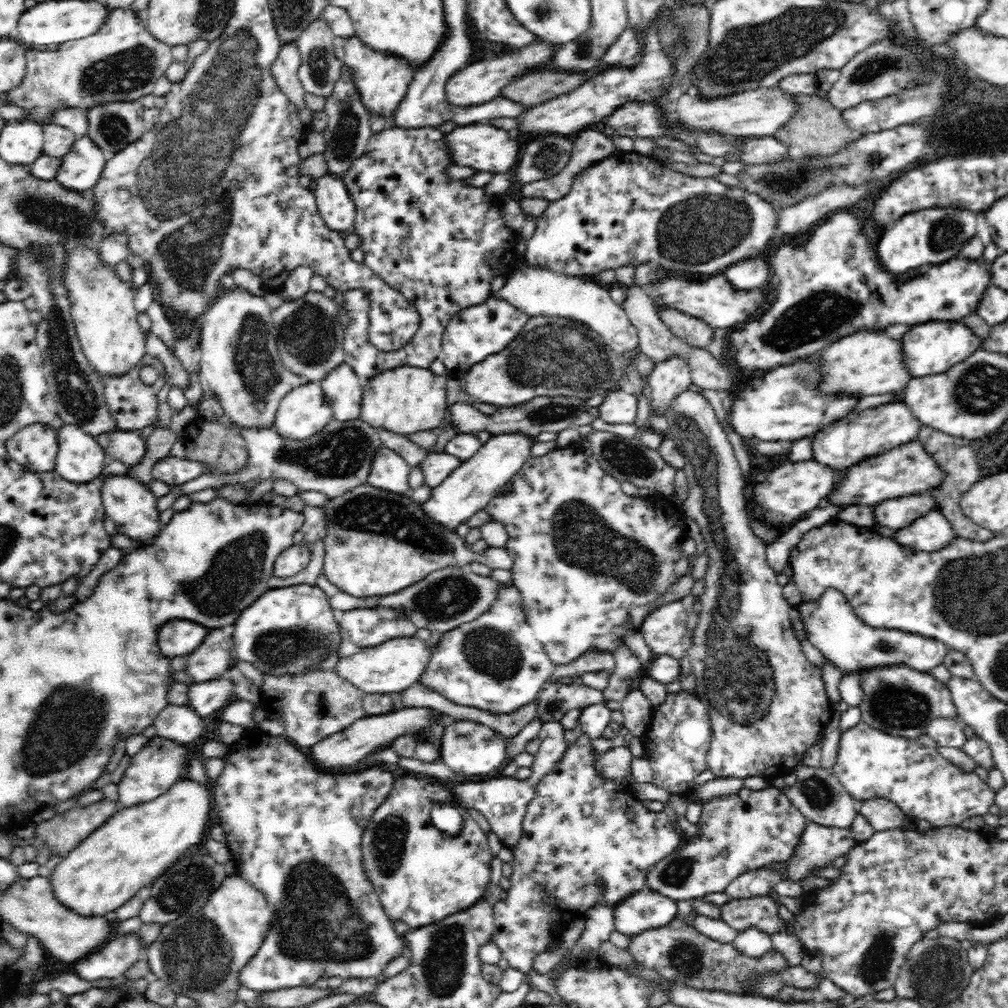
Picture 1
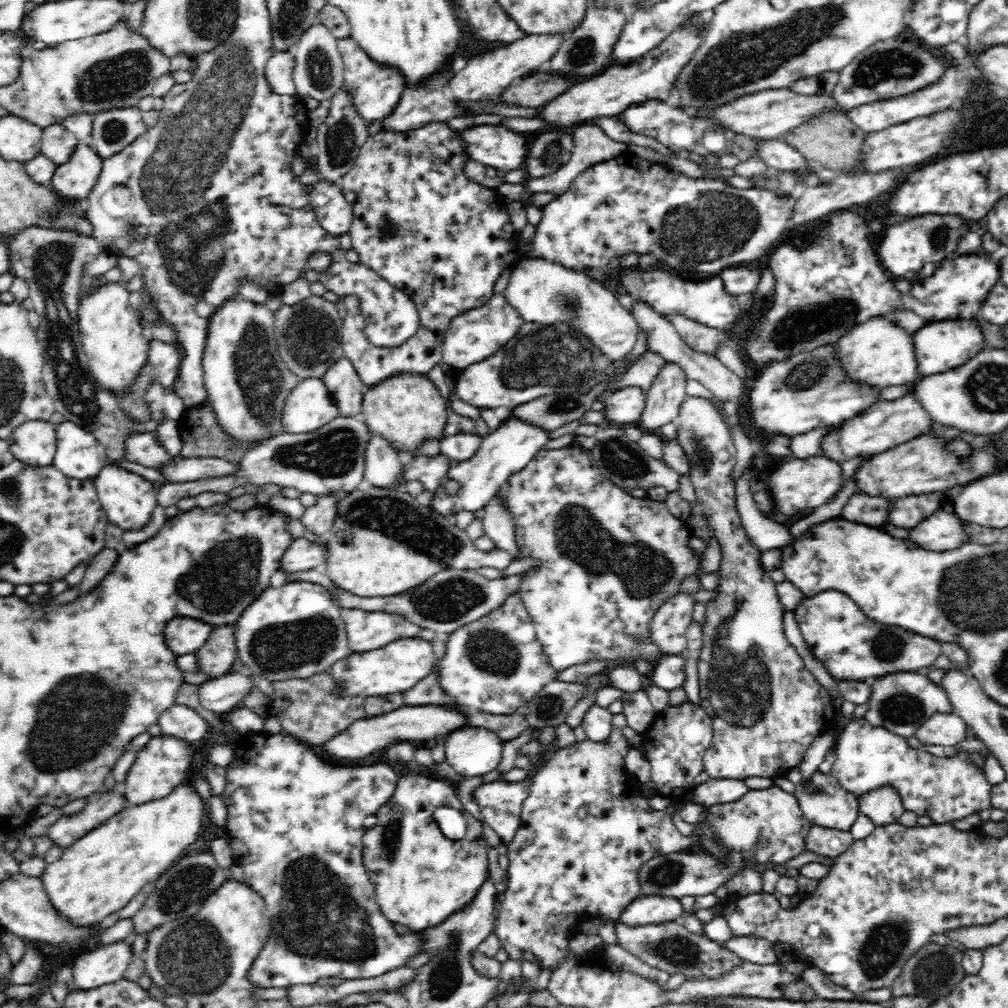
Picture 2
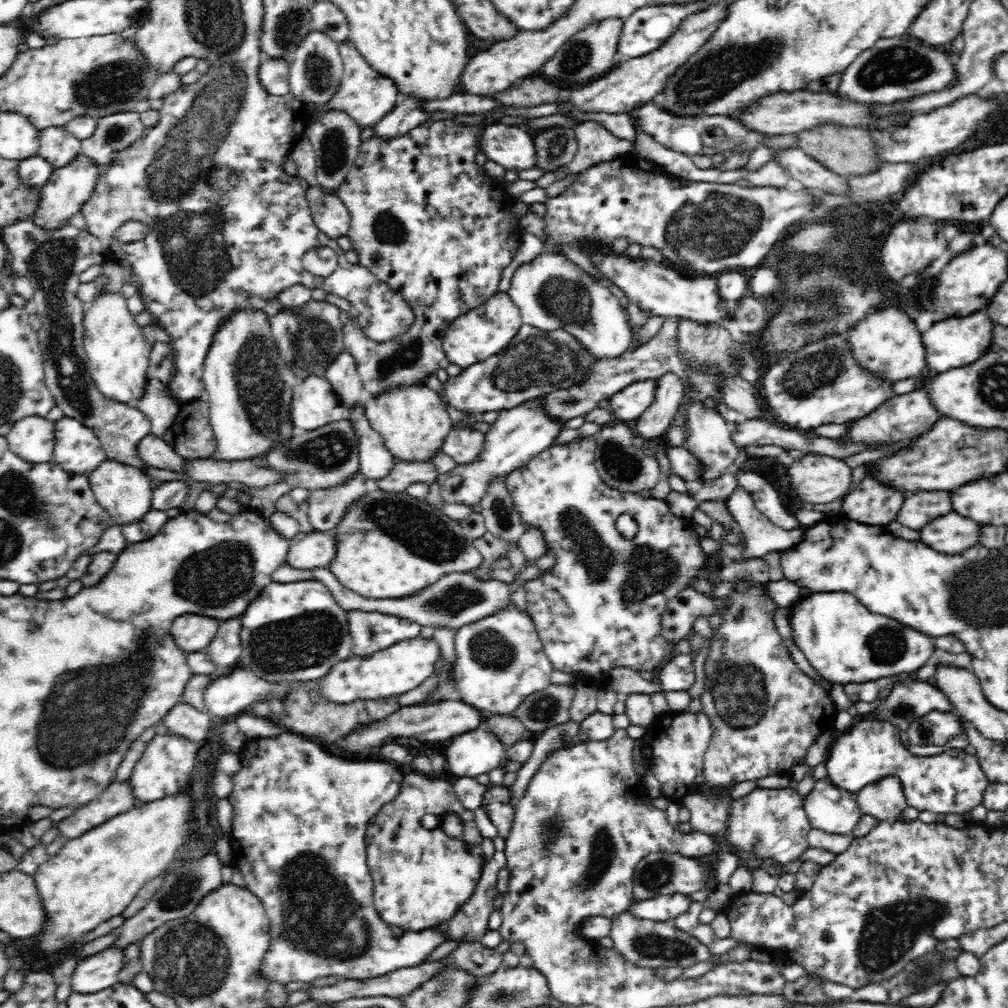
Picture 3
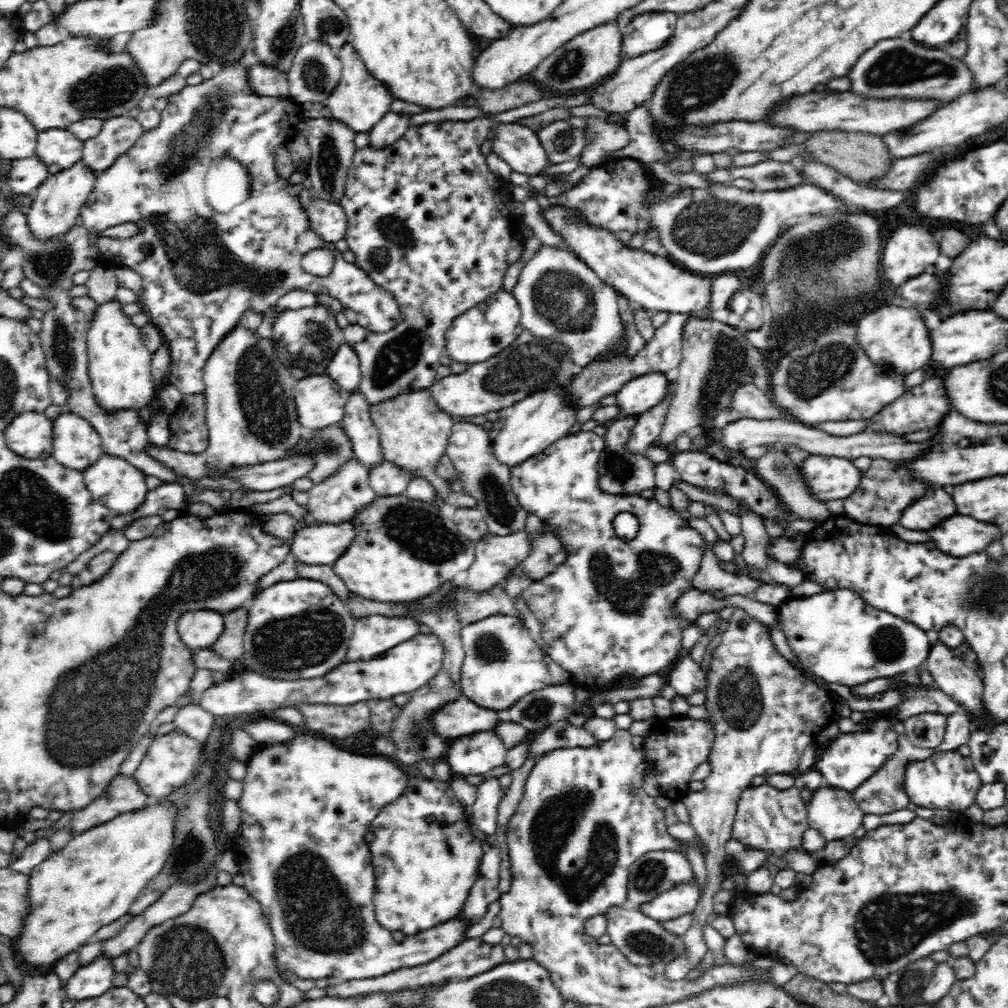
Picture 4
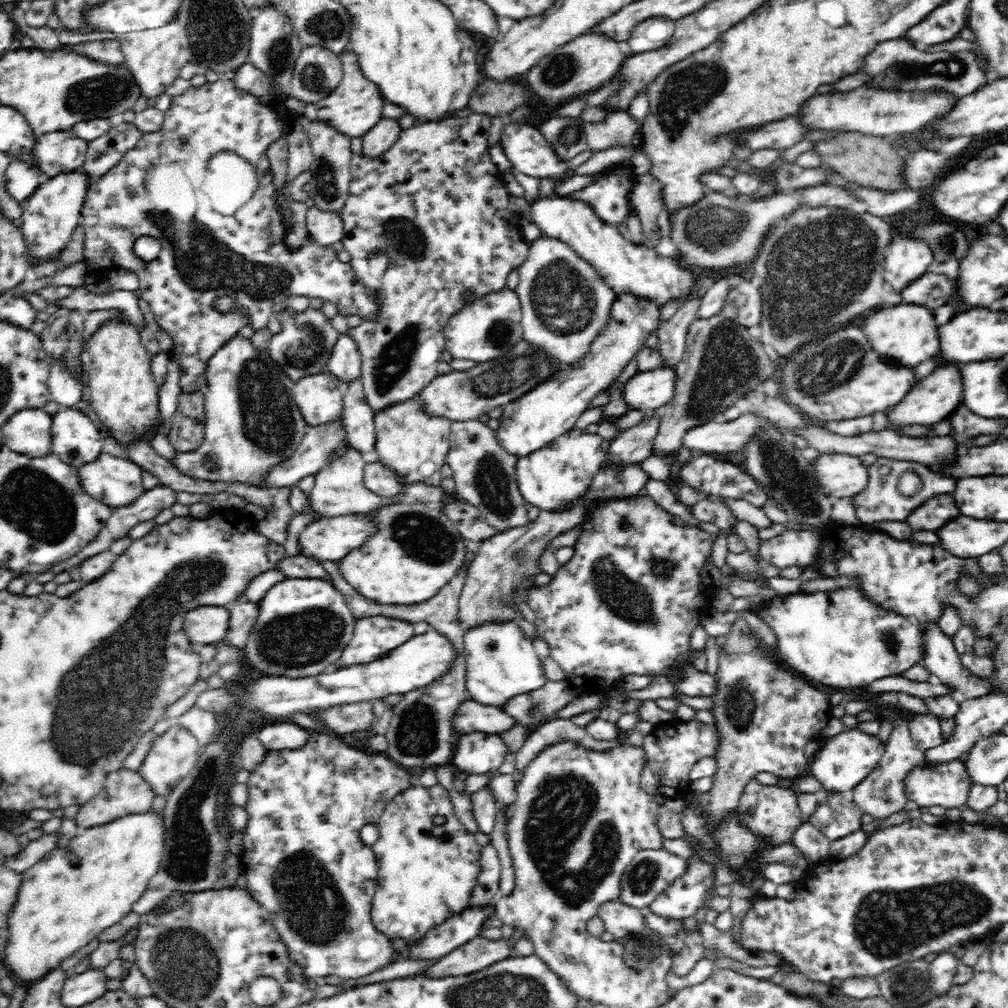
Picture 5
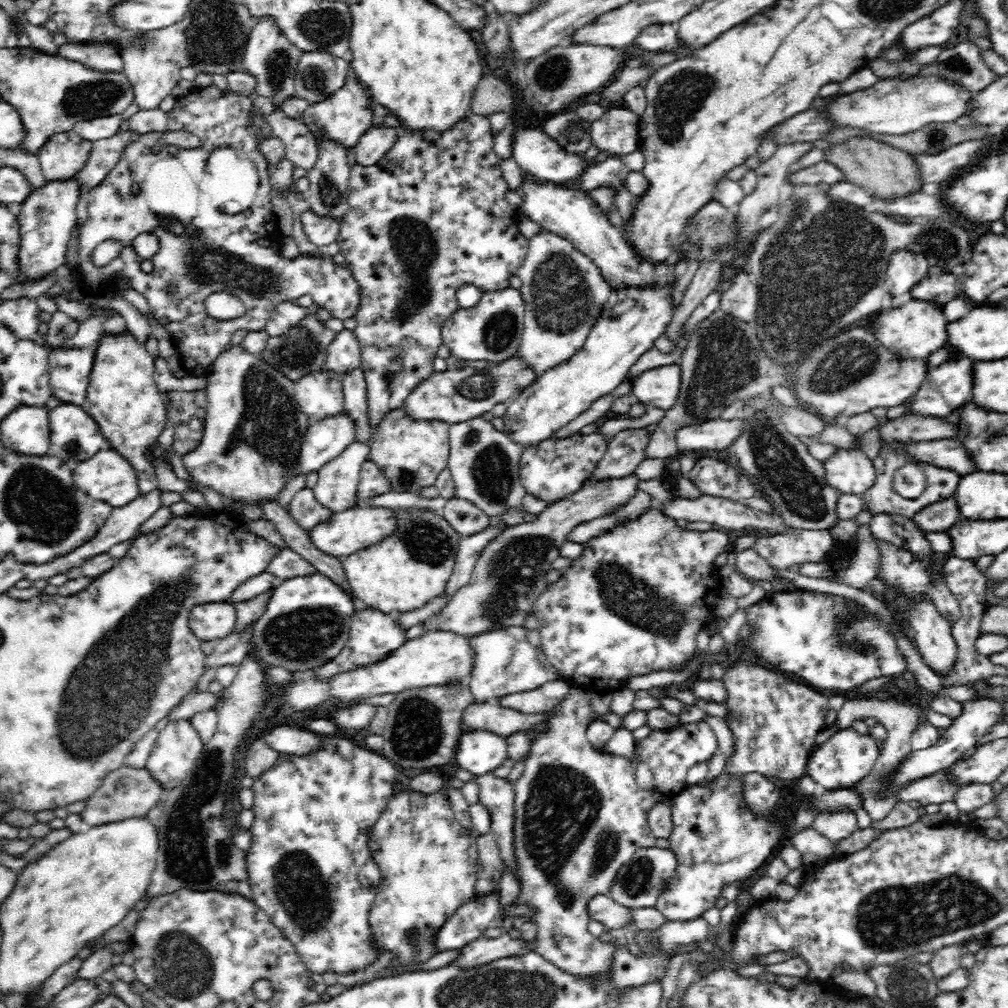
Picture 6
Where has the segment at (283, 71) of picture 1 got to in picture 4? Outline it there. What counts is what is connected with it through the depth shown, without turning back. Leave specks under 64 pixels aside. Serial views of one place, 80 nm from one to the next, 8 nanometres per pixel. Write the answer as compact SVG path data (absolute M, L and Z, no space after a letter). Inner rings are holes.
M251 61L248 68L248 89L256 96L274 96L287 97L289 95L289 87L287 76L268 68L268 66L260 65L255 61Z

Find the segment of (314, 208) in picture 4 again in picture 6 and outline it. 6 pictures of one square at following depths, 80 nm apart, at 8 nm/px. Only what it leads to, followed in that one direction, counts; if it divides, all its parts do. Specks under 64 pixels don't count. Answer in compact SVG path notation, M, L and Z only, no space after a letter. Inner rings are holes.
M304 211L300 222L307 240L317 247L325 247L338 240L339 221L325 216L318 216L312 211Z

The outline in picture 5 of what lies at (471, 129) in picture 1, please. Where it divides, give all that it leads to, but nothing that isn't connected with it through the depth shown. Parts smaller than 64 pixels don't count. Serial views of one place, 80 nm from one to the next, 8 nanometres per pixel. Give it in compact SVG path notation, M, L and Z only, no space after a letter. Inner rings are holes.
M510 122L510 125L502 130L500 142L504 145L504 151L508 155L508 159L512 162L513 171L518 171L532 176L533 178L552 178L552 181L557 182L557 179L568 179L572 177L572 168L568 164L568 159L558 155L558 151L554 149L554 145L542 135L538 128L533 127L525 122Z

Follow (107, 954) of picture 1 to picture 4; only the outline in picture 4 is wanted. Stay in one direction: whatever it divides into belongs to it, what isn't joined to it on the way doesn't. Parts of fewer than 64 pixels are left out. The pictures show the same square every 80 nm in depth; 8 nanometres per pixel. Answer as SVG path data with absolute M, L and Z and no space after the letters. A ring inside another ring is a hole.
M98 956L92 962L80 966L66 982L63 990L65 999L76 1004L106 994L113 987L115 972L112 960Z

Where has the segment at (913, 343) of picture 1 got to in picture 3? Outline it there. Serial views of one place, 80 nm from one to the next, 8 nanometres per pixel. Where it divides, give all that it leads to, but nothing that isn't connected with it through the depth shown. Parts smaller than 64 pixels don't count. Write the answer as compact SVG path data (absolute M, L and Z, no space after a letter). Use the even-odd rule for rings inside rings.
M976 311L966 318L948 316L937 321L932 328L923 333L922 337L926 345L926 366L938 373L943 373L976 362L978 358L995 349L992 332L995 329L997 329L996 324L988 311Z

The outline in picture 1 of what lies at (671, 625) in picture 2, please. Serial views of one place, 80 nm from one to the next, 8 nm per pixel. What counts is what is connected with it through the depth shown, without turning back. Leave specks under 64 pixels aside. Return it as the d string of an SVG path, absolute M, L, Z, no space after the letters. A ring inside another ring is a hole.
M681 600L660 606L642 626L642 636L654 656L668 655L682 659L690 650L691 637L687 631L688 610Z

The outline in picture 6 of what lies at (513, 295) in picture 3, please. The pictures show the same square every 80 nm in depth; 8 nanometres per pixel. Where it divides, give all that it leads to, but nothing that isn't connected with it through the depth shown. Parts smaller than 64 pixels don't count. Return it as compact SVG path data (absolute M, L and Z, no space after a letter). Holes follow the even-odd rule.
M541 227L540 232L529 239L527 253L517 275L521 279L519 290L526 312L515 363L531 370L537 378L549 368L573 357L582 348L612 288L586 253L546 227Z

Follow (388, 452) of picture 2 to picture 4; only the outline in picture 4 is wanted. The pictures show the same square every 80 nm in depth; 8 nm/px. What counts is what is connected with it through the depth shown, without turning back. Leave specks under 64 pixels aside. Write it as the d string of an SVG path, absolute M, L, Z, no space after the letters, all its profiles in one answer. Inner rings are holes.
M360 389L348 392L342 420L335 424L352 443L353 456L358 457L366 467L382 460L379 448L379 432L370 416L370 404Z

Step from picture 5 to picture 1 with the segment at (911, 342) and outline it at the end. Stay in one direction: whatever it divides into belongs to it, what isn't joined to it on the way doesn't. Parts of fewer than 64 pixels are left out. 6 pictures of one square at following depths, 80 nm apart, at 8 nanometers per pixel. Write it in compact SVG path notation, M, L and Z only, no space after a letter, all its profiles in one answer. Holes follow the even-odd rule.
M867 328L856 330L854 334L839 338L830 343L826 349L820 352L822 360L822 374L825 374L825 382L822 382L822 390L826 393L858 393L860 398L877 394L898 394L909 385L913 378L908 363L906 363L905 342L902 339L890 338L886 328Z

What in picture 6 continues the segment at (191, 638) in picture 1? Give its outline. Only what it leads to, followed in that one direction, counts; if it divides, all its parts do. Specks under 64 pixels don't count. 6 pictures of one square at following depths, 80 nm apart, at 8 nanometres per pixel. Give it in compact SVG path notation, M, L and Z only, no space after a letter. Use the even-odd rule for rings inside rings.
M210 602L194 606L188 622L199 640L215 641L228 636L238 620L236 606L230 602Z

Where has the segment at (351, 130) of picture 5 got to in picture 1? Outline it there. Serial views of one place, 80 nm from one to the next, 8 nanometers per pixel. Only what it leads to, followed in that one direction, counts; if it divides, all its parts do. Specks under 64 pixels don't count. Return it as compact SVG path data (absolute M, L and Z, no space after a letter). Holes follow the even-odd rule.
M334 38L336 57L346 66L346 72L350 74L351 82L354 83L354 89L361 98L362 105L370 116L380 116L384 119L393 117L398 109L400 101L406 95L408 84L412 82L414 74L410 66L403 61L393 57L384 57L379 53L370 51L358 41L358 38Z

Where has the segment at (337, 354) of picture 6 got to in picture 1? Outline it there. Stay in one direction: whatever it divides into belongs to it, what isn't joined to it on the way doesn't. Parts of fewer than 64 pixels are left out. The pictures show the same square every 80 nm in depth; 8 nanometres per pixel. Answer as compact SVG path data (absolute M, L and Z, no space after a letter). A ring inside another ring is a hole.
M346 362L333 368L320 381L326 400L334 409L334 419L358 419L361 413L364 382Z

